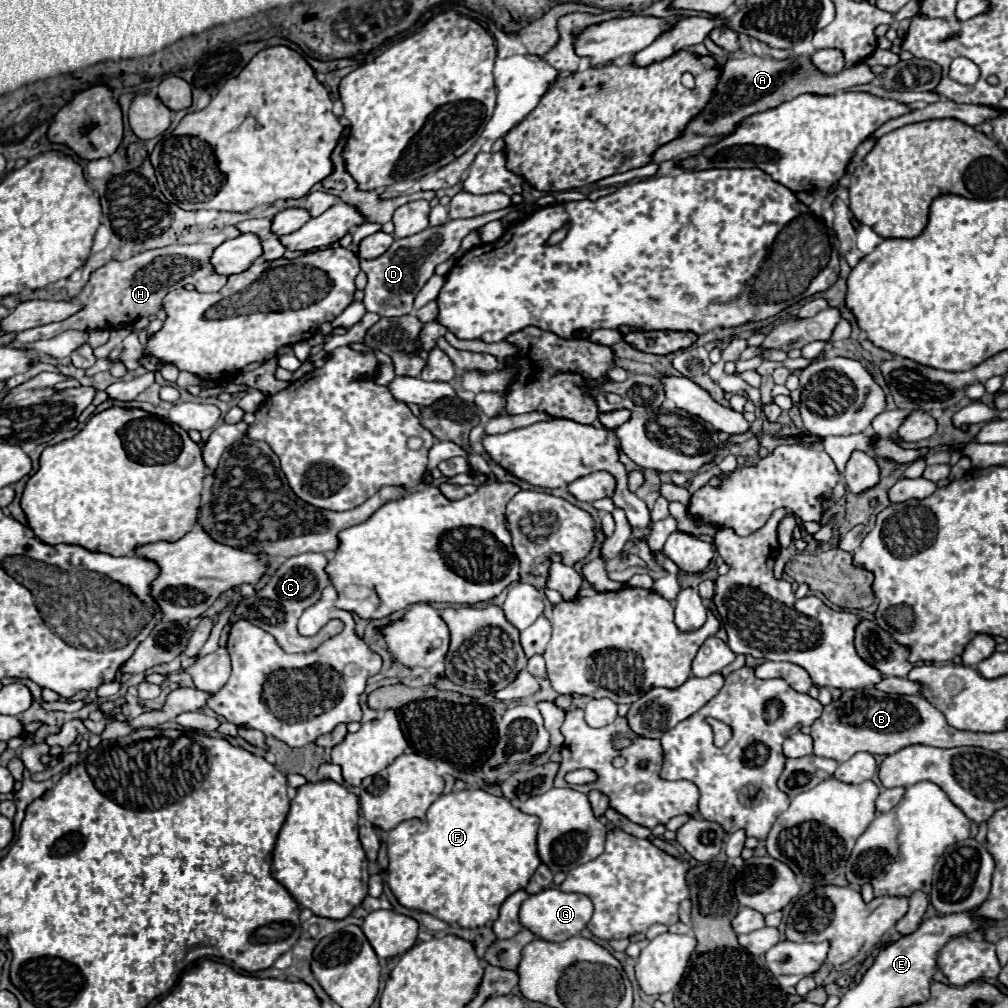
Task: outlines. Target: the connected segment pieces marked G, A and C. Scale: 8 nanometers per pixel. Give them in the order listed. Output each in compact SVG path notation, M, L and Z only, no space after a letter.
M546 888L546 890L540 890L538 894L528 896L520 908L520 924L528 928L534 936L548 942L564 942L576 936L580 930L586 928L590 916L592 916L592 904L588 896L568 894L558 888Z
M756 54L742 56L742 58L728 58L720 66L716 92L710 98L710 104L706 104L706 108L698 116L694 116L694 120L690 120L690 124L686 124L686 132L682 132L682 136L678 136L678 140L670 140L670 144L664 144L662 148L658 148L658 152L654 152L654 156L652 156L652 162L660 164L664 160L674 160L674 158L682 158L686 154L698 152L704 146L714 144L722 136L730 134L746 116L776 108L782 102L792 100L800 94L806 94L806 92L836 94L836 92L848 90L856 84L868 84L874 78L876 78L876 74L866 64L856 64L854 68L844 68L838 74L824 74L812 64L812 58L806 54L792 56L786 60L774 60L774 58L756 56Z
M298 554L298 556L292 556L288 558L268 580L268 584L258 590L254 596L250 598L238 598L236 604L234 604L234 612L228 620L228 624L224 626L222 630L222 636L220 636L220 644L224 646L226 640L228 640L228 632L230 632L230 626L238 620L250 620L252 624L260 626L262 630L266 630L268 634L272 634L276 638L276 642L280 644L282 650L286 652L312 652L318 644L322 644L326 640L326 636L314 636L314 638L306 638L302 636L298 630L296 630L296 622L300 618L300 614L310 606L314 604L322 590L330 584L330 578L328 574L324 572L328 564L328 558L324 554Z

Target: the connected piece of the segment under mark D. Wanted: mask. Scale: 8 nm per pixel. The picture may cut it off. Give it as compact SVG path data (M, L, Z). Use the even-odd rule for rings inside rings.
M500 210L500 212L476 216L470 220L450 220L442 226L436 226L436 228L430 226L430 228L426 228L414 236L394 240L392 246L382 256L378 256L374 260L360 260L360 268L368 276L368 284L364 288L364 300L362 300L366 310L376 312L376 314L386 316L386 318L410 314L414 298L420 292L420 288L430 280L430 276L434 274L434 268L438 264L442 264L444 260L448 260L458 250L462 238L470 230L480 228L492 220L498 220L504 214L506 212Z

